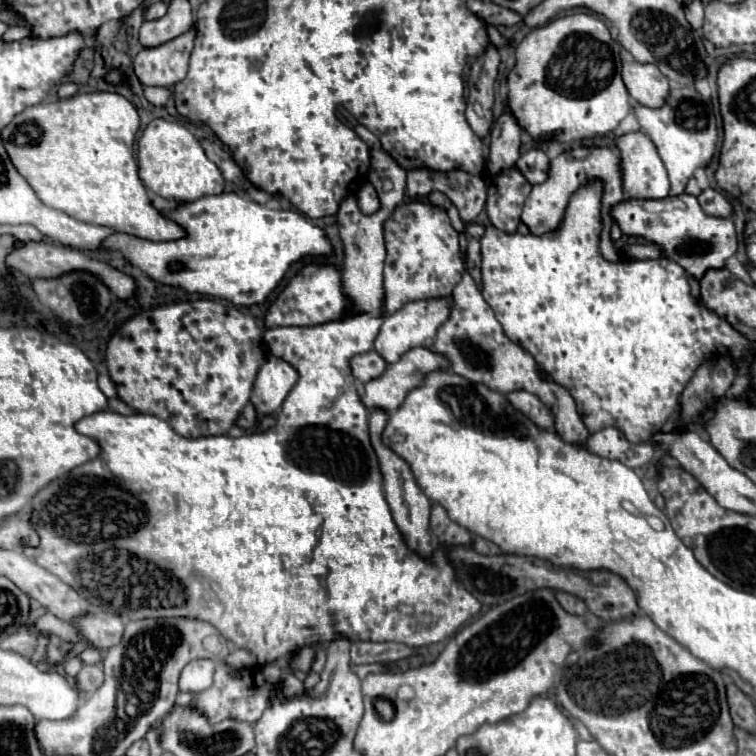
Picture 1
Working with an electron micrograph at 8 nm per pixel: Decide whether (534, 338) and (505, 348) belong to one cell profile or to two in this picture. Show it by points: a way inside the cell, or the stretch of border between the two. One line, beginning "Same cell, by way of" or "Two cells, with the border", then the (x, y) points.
Two cells, with the border (493, 311), (499, 323), (503, 326), (505, 335), (511, 341), (519, 343), (521, 347), (527, 349), (535, 358), (543, 373), (548, 376)

